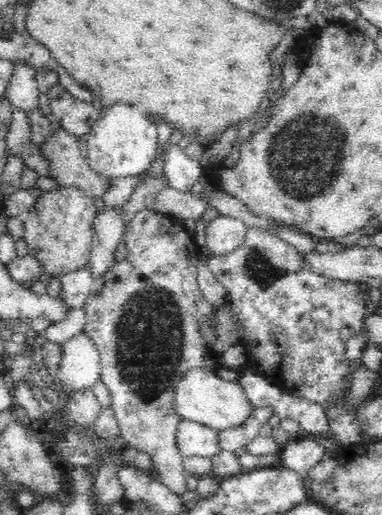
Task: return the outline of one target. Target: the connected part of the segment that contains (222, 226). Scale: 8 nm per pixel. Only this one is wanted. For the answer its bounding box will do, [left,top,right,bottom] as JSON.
[206,215,247,255]

